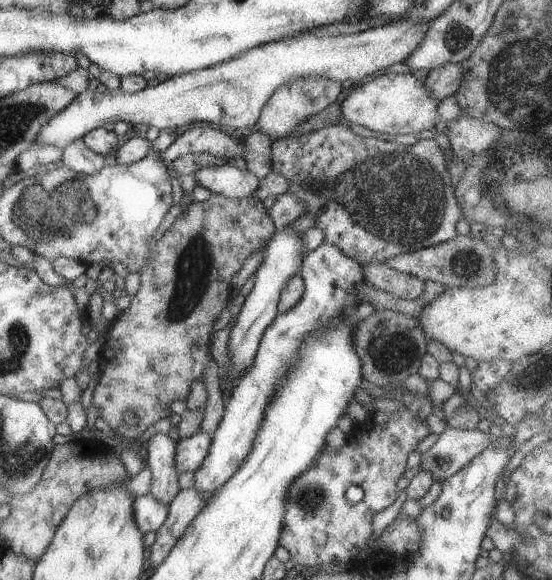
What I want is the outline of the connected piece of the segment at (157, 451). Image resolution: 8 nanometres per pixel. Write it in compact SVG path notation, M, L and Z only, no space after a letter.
M149 431L146 436L146 466L150 469L148 494L158 500L158 504L168 506L178 489L178 472L174 468L174 448L176 443L166 434Z

